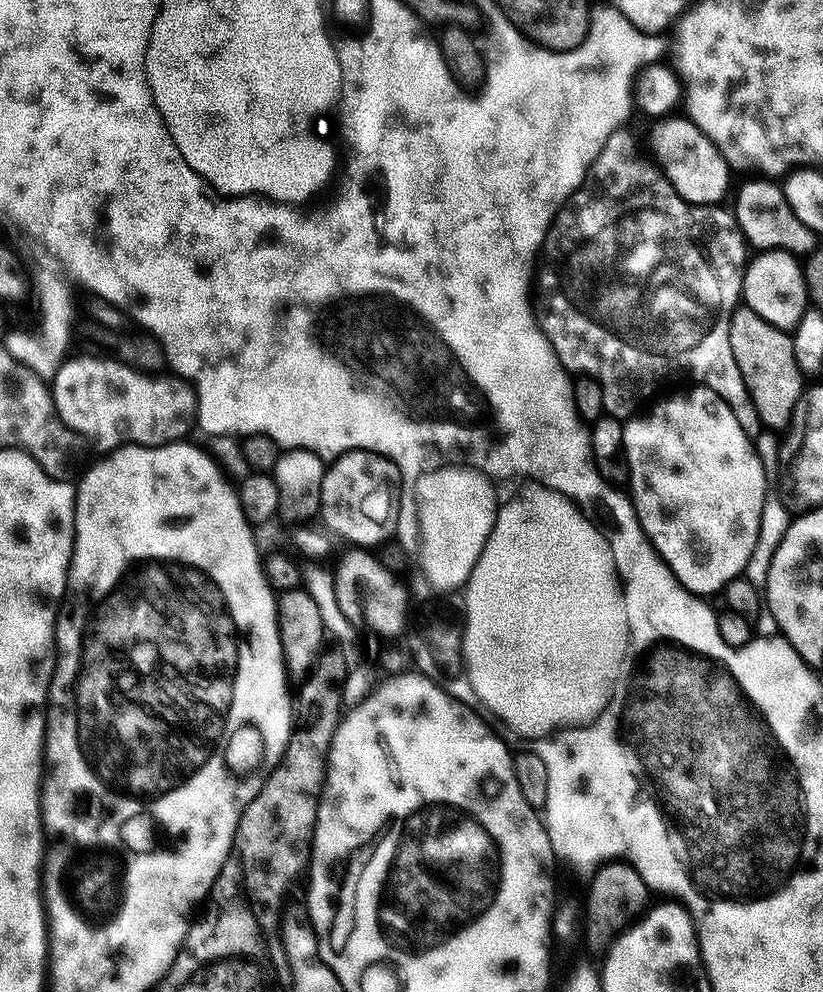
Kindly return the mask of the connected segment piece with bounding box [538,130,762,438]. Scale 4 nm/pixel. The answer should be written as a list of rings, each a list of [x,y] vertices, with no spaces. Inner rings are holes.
[[[628,130],[610,134],[606,146],[602,146],[598,158],[594,158],[584,183],[552,221],[538,268],[540,329],[569,373],[591,376],[600,383],[607,415],[621,422],[627,421],[641,411],[643,400],[653,399],[651,396],[664,380],[683,381],[687,378],[722,397],[730,410],[734,410],[738,426],[742,426],[747,436],[755,438],[760,435],[762,425],[746,390],[746,382],[742,382],[738,362],[734,362],[734,350],[730,350],[732,316],[726,316],[724,312],[716,330],[700,344],[700,348],[696,348],[700,352],[688,356],[688,348],[700,342],[698,338],[688,338],[688,316],[694,316],[694,310],[716,310],[700,306],[738,306],[744,290],[744,269],[750,256],[745,236],[737,228],[735,215],[729,209],[727,212],[724,206],[687,204],[664,177],[663,171],[645,156],[640,156],[636,140]],[[568,294],[570,300],[578,296],[604,298],[604,312],[558,312],[556,302],[560,296],[566,298]],[[688,362],[698,362],[690,375]]]

